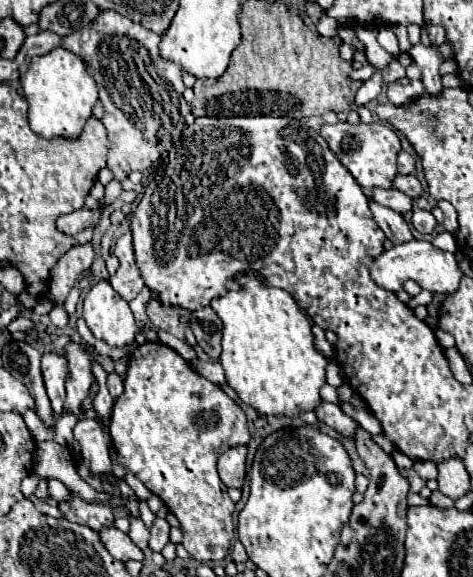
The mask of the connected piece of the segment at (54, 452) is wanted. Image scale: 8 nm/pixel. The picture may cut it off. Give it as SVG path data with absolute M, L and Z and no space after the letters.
M52 441L36 443L34 469L40 477L46 477L46 479L54 477L54 479L62 481L70 491L78 493L84 501L106 501L106 497L110 497L110 495L90 489L90 485L86 485L86 481L82 481L82 477L78 477L72 463L74 463L74 459L72 459L72 453L68 447L62 447Z

